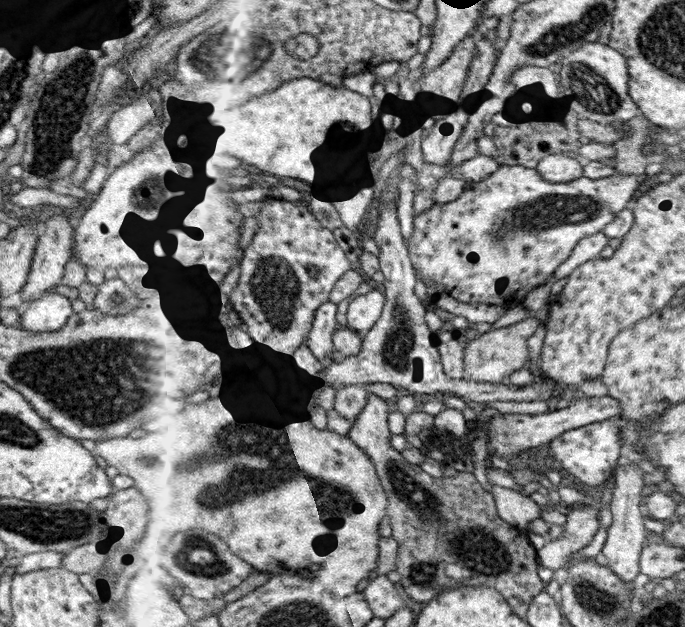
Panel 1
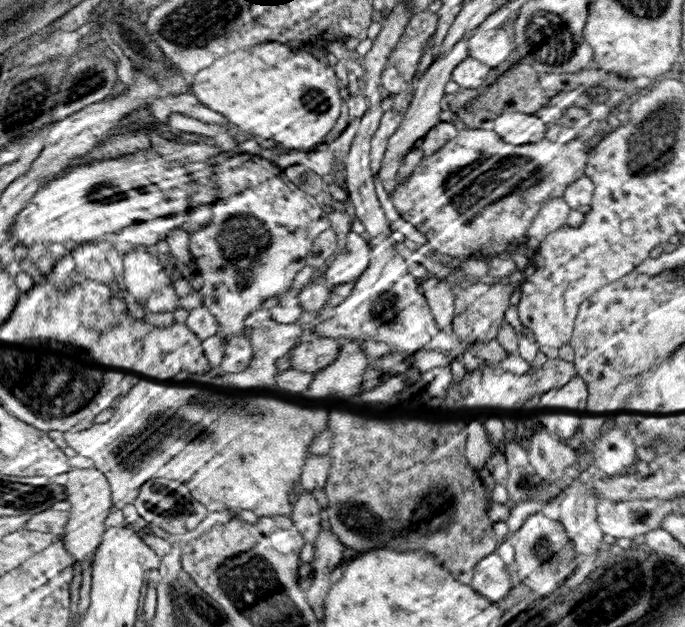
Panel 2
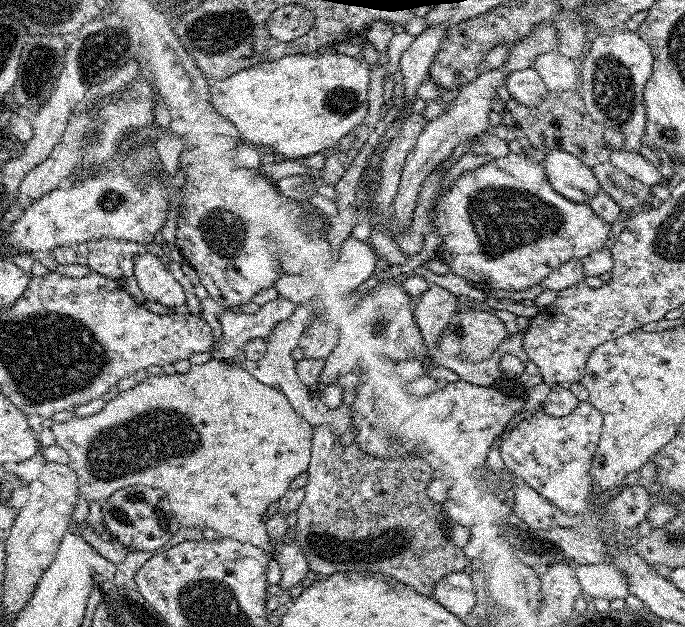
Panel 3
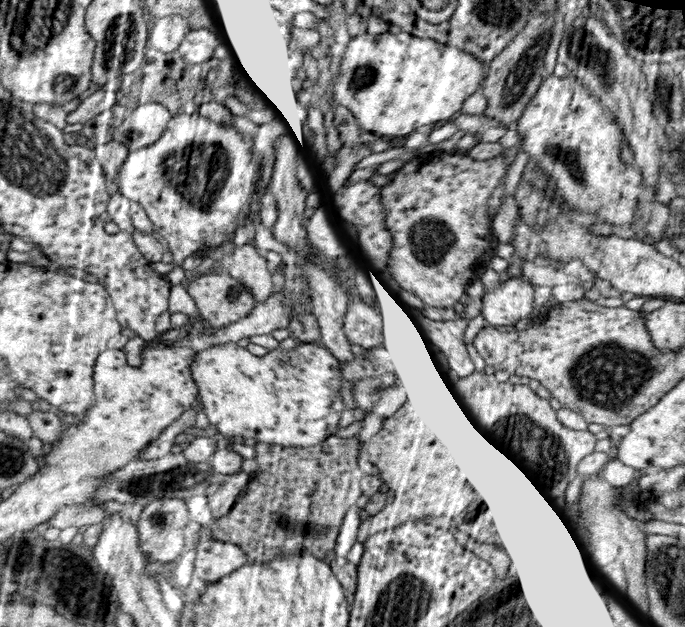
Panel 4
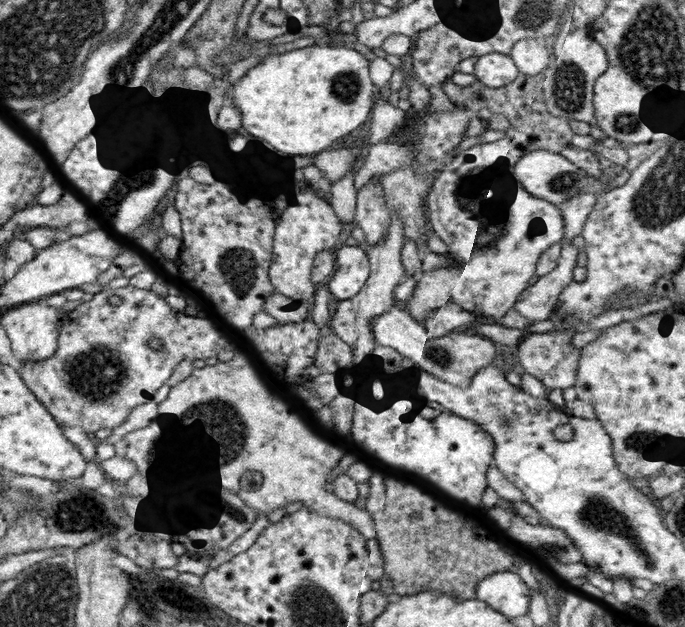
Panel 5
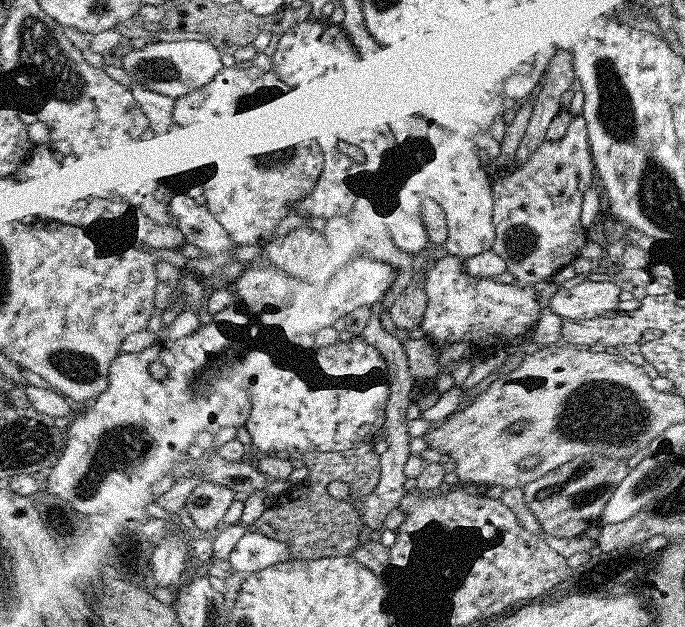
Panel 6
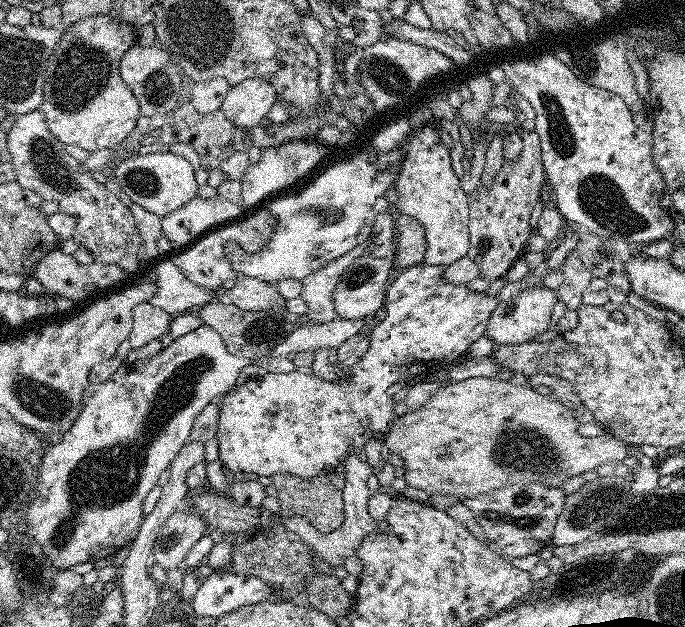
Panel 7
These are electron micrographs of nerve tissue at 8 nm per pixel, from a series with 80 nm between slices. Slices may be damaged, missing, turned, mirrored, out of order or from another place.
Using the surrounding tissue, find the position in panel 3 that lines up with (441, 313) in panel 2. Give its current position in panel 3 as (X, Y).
(434, 332)

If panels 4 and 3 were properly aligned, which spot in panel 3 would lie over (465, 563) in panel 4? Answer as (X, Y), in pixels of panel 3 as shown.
(158, 565)

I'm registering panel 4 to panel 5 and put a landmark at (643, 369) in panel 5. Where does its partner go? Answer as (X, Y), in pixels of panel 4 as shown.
(54, 311)

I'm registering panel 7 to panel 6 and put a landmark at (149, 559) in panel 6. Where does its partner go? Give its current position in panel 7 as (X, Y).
(111, 623)

